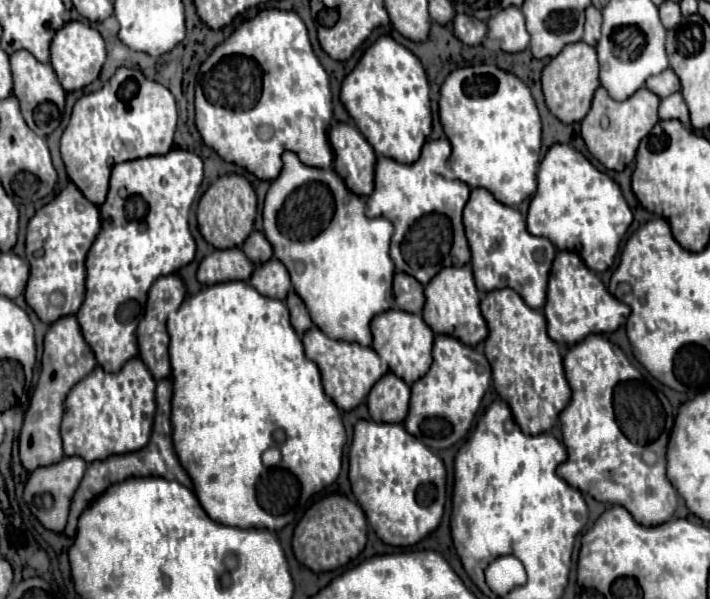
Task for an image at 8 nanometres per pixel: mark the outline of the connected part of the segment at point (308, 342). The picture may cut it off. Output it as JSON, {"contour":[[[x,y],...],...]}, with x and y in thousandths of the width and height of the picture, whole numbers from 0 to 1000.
{"contour":[[[437,546],[431,559],[425,563],[431,596],[442,603],[454,626],[456,656],[470,669],[476,683],[493,686],[510,673],[510,666],[518,659],[524,643],[546,619],[544,609],[532,599],[532,589],[524,579],[510,579],[504,573],[487,573],[487,569],[470,569],[462,566],[448,546]]]}

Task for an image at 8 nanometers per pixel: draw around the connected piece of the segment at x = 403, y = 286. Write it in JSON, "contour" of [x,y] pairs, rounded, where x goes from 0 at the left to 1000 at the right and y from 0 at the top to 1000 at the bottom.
{"contour":[[[558,456],[555,459],[555,496],[558,496],[558,513],[572,523],[594,523],[597,513],[597,479],[577,459],[572,456]]]}

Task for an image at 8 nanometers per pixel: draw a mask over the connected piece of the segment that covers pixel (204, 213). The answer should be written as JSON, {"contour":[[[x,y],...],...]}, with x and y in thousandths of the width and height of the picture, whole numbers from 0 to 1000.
{"contour":[[[315,292],[307,302],[301,302],[293,319],[282,329],[279,339],[279,379],[285,396],[301,409],[304,416],[324,416],[324,412],[341,412],[344,399],[358,379],[358,359],[361,359],[361,322],[346,295],[341,292]]]}

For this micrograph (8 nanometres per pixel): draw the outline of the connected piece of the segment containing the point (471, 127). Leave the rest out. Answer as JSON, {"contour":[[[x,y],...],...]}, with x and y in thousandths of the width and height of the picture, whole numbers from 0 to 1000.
{"contour":[[[689,107],[642,115],[620,145],[617,189],[625,222],[637,242],[634,275],[648,302],[659,312],[685,312],[704,339],[713,342],[732,342],[755,319],[763,205],[746,149],[730,129]]]}

